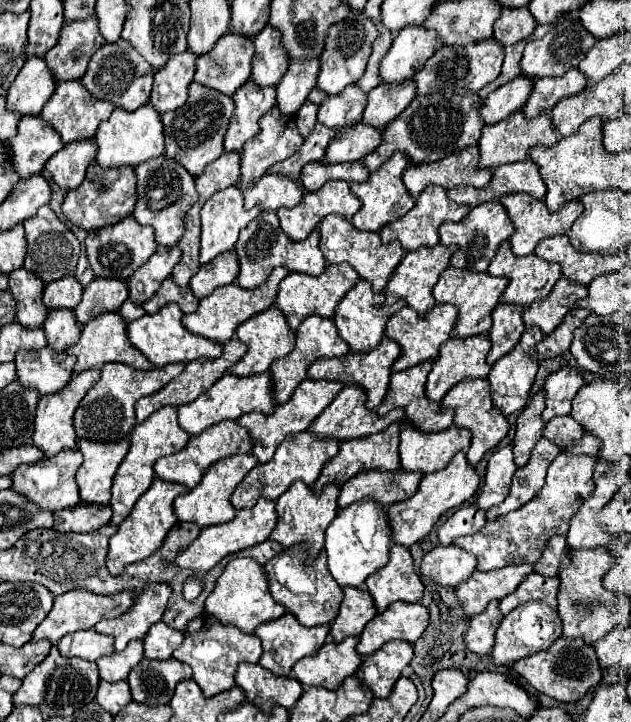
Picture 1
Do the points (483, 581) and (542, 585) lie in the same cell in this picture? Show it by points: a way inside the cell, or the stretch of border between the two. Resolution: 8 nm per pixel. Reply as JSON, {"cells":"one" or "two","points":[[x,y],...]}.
{"cells":"two","points":[[500,601],[504,596],[514,592],[520,585],[520,582],[534,571]]}

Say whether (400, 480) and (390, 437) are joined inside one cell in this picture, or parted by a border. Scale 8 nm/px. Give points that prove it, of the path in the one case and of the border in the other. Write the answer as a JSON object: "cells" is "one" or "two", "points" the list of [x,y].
{"cells":"two","points":[[339,487],[342,487],[350,478],[357,476],[360,472],[367,472],[368,470],[393,472],[401,467]]}

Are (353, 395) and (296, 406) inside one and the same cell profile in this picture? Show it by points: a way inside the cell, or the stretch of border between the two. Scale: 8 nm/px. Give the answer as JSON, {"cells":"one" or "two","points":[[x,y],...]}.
{"cells":"two","points":[[310,429],[312,422],[332,404],[345,385]]}

